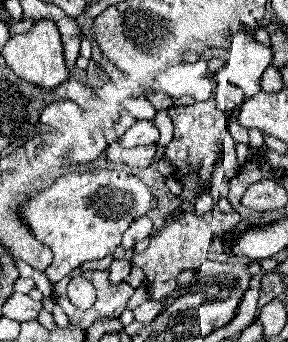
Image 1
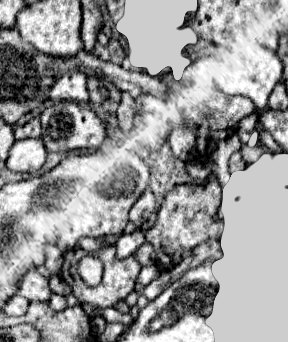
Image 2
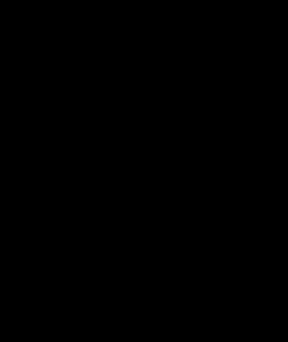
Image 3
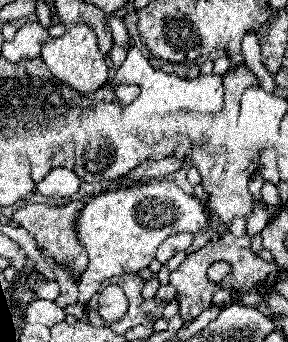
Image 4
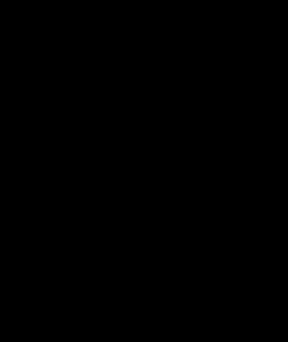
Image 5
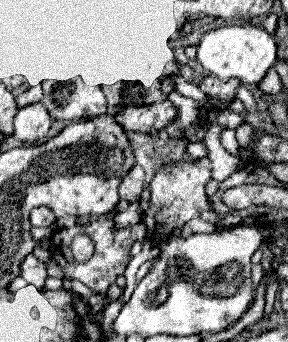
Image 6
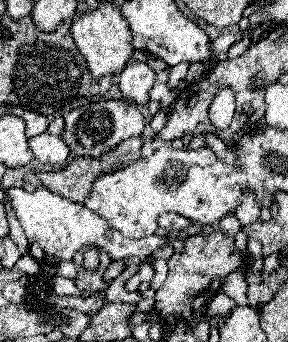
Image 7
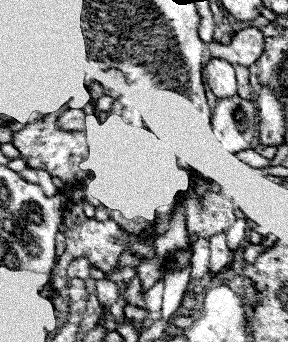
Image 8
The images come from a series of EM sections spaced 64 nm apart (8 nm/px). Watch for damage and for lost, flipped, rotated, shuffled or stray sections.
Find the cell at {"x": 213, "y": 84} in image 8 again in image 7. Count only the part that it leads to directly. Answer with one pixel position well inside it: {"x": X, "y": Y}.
{"x": 47, "y": 148}

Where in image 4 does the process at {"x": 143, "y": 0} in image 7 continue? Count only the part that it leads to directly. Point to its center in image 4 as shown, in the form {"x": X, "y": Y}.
{"x": 160, "y": 94}

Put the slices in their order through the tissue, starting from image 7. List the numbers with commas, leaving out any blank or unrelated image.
7, 4, 1, 2, 6, 8

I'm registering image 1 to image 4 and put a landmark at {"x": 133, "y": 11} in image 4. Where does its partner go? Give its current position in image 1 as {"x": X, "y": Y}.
{"x": 95, "y": 11}

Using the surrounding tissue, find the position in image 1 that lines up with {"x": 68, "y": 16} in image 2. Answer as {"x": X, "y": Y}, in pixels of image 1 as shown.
{"x": 50, "y": 43}

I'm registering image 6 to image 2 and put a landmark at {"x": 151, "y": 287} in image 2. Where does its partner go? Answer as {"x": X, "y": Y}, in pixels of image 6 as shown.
{"x": 140, "y": 267}

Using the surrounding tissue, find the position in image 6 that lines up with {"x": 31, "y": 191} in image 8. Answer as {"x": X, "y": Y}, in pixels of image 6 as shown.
{"x": 156, "y": 268}

